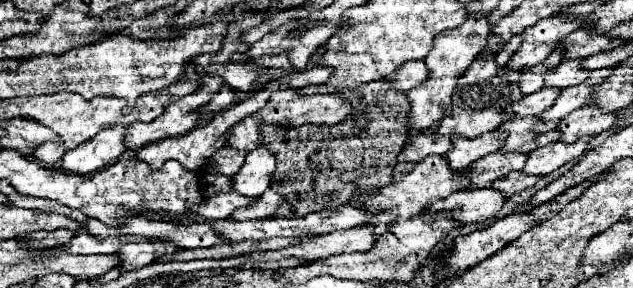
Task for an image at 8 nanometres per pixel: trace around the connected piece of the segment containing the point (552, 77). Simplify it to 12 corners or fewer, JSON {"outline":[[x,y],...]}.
{"outline":[[583,59],[563,61],[547,71],[549,87],[573,87],[589,77]]}

